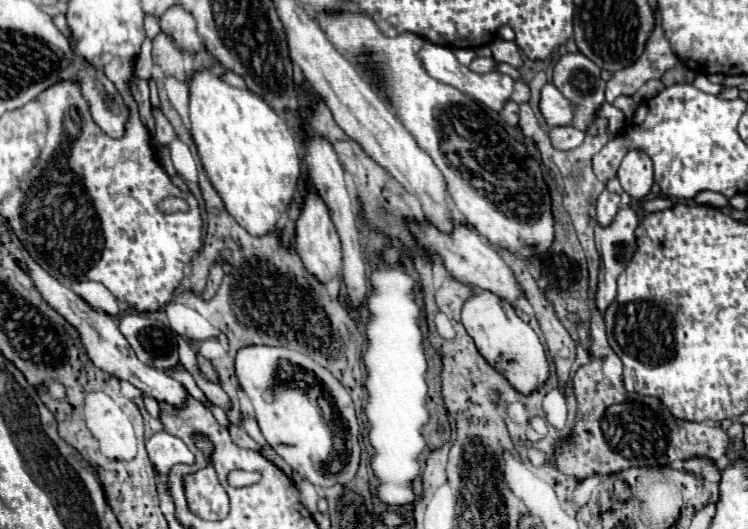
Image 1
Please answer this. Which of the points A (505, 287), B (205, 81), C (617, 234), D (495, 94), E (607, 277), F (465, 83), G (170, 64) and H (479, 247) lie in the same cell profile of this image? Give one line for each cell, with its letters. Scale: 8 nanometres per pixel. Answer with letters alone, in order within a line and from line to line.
A H
B
C E
D F
G

